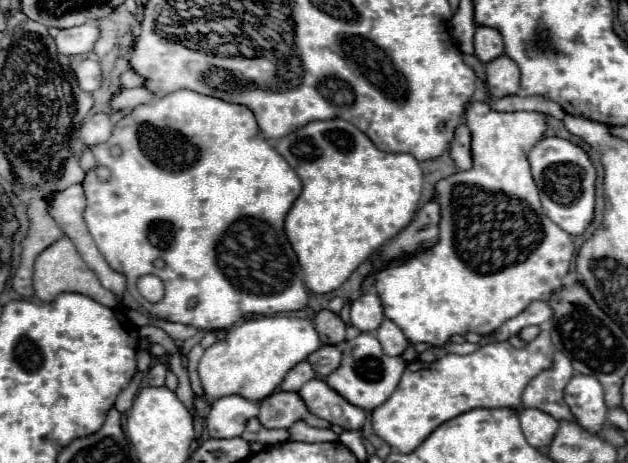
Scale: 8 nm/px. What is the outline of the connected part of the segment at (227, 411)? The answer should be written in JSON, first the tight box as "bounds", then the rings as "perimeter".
{"bounds":[205,396,257,438],"perimeter":[[[225,396],[211,404],[205,418],[211,438],[241,436],[249,418],[257,416],[257,402],[241,400],[241,396]]]}

